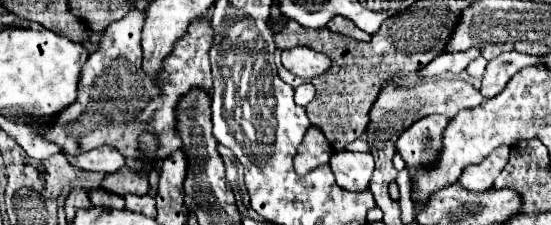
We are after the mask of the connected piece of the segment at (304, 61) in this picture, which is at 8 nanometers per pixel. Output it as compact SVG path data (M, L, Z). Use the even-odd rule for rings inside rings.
M296 46L290 50L282 50L282 64L286 70L300 78L316 78L330 68L330 58L326 54L314 52L306 46Z

